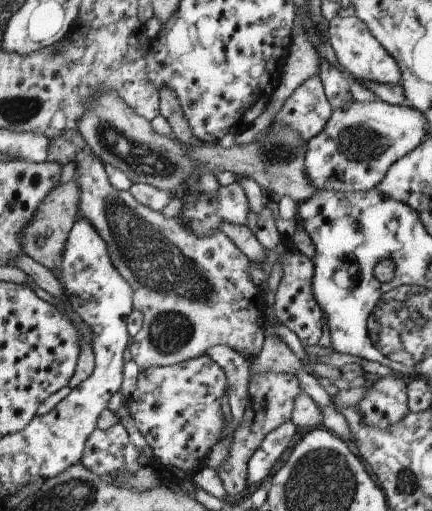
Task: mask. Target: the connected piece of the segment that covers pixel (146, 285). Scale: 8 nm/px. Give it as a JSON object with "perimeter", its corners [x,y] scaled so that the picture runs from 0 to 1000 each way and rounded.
{"perimeter":[[[190,294],[176,301],[176,333],[167,350],[178,358],[183,368],[183,413],[181,421],[194,427],[220,448],[231,468],[245,481],[245,495],[259,523],[273,532],[273,538],[287,548],[289,556],[306,568],[303,603],[324,611],[326,646],[306,658],[306,669],[296,677],[303,705],[324,720],[380,718],[428,708],[431,705],[454,703],[475,695],[475,691],[495,677],[512,675],[532,681],[558,701],[581,708],[600,691],[613,671],[609,646],[597,636],[597,622],[611,616],[611,597],[606,589],[606,564],[588,556],[579,542],[579,515],[572,503],[528,468],[509,450],[500,448],[479,460],[454,460],[435,448],[435,442],[412,425],[380,427],[370,413],[352,413],[338,403],[329,403],[310,391],[294,374],[269,374],[248,352],[248,337],[238,333],[238,321],[206,294]]]}

